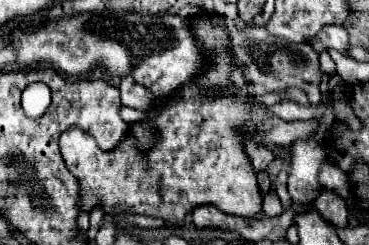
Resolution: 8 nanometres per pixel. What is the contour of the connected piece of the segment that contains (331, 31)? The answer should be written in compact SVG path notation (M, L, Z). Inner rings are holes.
M326 26L326 28L322 28L322 32L318 32L318 36L314 36L314 40L310 40L310 46L314 48L316 54L320 54L328 48L336 48L338 52L344 54L348 44L350 44L348 32L340 26Z

